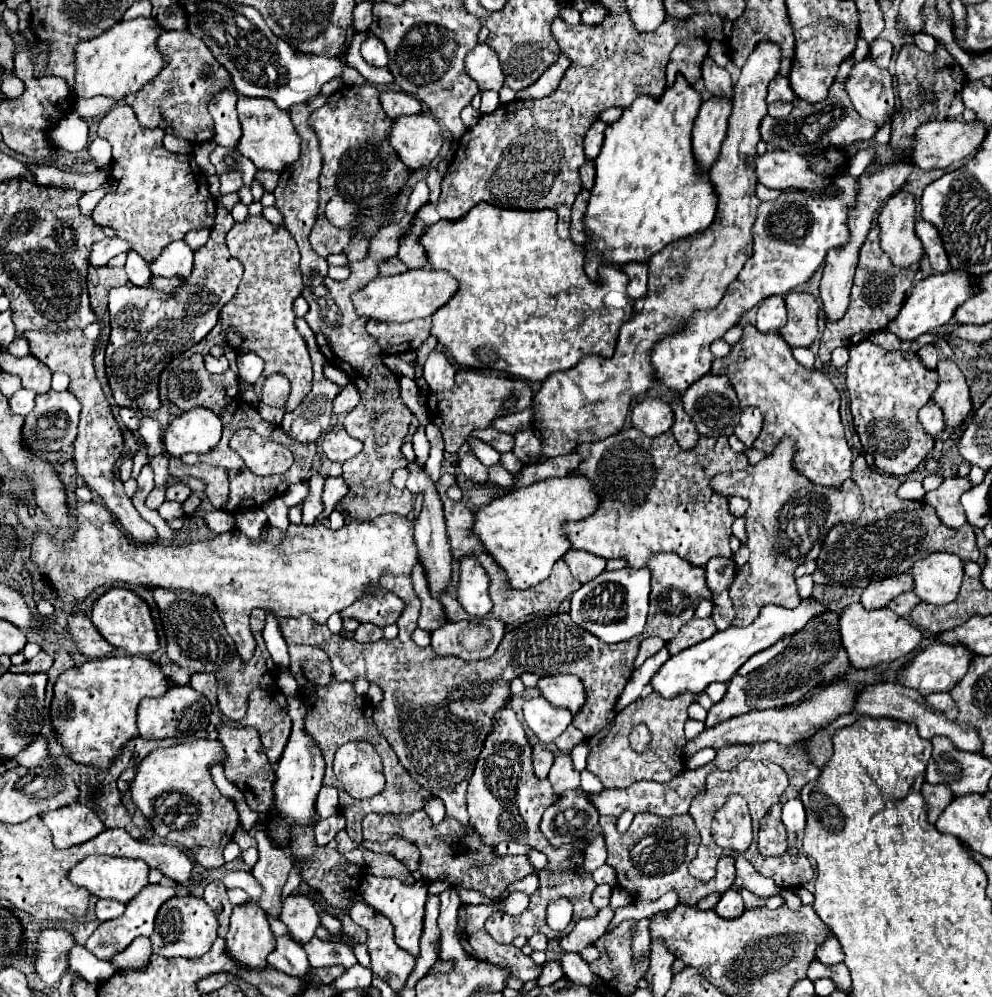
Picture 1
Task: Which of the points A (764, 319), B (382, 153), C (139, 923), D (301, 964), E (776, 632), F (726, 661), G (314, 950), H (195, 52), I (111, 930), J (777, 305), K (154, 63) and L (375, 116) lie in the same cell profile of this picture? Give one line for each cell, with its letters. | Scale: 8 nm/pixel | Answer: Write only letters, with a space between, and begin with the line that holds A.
A J
B L
C I
D
E F
G
H
K

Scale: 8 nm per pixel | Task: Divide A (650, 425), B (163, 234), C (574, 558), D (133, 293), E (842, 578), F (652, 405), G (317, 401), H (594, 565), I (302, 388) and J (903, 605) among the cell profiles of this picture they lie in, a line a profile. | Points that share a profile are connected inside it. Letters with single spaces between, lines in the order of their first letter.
A F
B
C H
D
E
G
I
J

